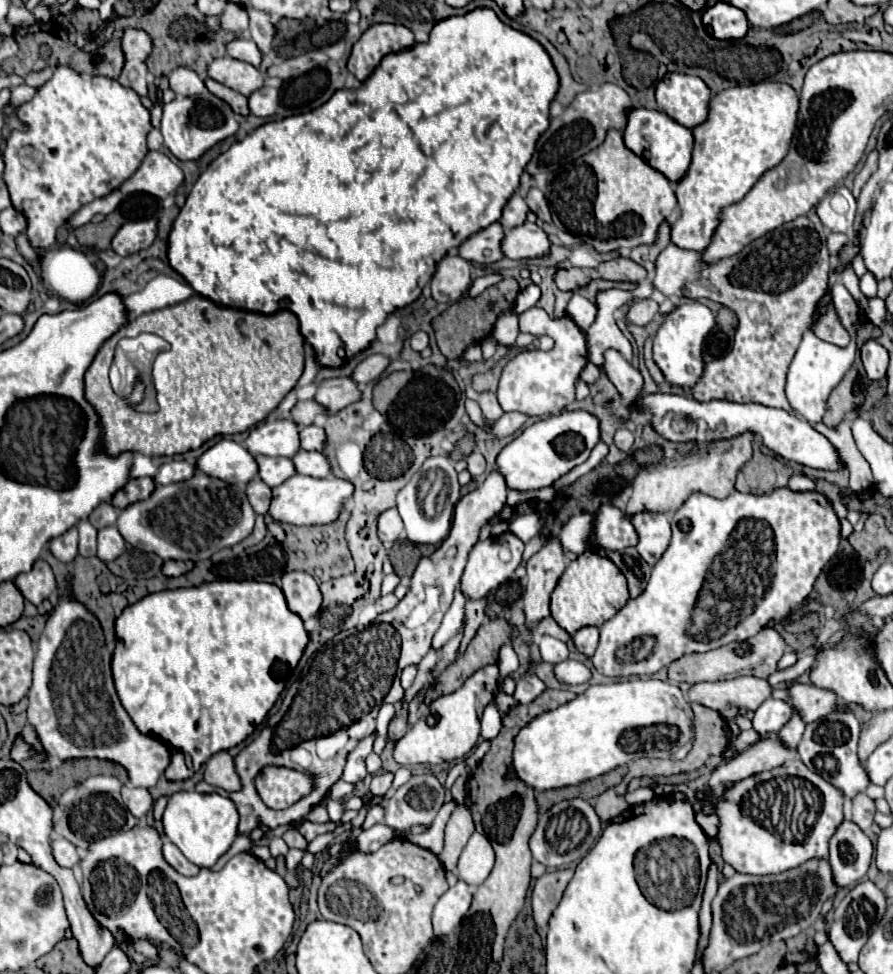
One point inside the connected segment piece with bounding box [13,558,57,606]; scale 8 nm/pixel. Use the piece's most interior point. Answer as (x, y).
(38, 584)

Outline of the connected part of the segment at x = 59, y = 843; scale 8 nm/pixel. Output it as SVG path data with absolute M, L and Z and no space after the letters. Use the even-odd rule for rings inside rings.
M55 838L53 840L53 856L55 856L57 864L63 866L63 868L75 868L81 860L75 846L65 838Z

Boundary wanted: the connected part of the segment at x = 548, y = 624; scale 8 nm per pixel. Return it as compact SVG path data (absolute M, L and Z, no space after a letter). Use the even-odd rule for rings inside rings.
M547 616L547 618L543 618L543 622L537 622L537 626L535 626L535 634L549 634L549 636L553 636L553 638L559 638L559 640L563 640L563 642L567 642L567 640L571 640L571 636L551 618L551 616Z

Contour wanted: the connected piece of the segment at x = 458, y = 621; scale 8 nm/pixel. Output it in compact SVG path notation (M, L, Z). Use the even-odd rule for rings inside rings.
M457 590L451 608L447 610L439 630L433 636L433 648L437 652L441 652L441 648L449 642L449 638L453 638L459 632L459 628L463 624L463 606L465 606L465 602L467 602L467 598L461 594L461 590Z

